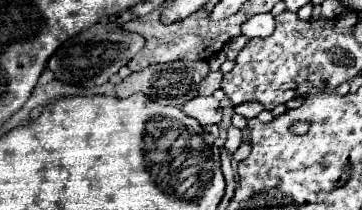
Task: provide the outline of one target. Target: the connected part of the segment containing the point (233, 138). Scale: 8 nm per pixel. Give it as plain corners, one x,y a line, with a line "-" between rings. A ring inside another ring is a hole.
229,127
229,131
227,131
227,143
225,143
225,149
227,149
229,153
235,153
239,145
241,145
241,131
239,131
237,127

